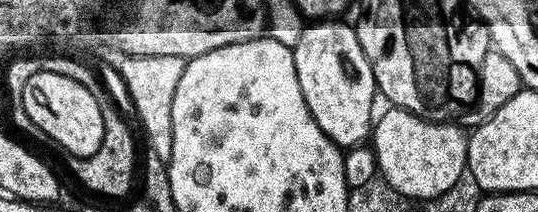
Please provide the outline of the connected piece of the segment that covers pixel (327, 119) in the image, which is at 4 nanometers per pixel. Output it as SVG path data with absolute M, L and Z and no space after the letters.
M315 19L310 23L304 24L301 39L294 47L295 50L295 66L297 67L297 83L301 83L301 95L305 95L305 103L309 107L309 111L313 115L313 119L317 123L317 127L321 127L321 131L325 131L325 135L329 135L329 139L333 144L340 147L362 146L364 142L370 138L373 132L373 112L371 108L375 105L375 97L377 101L377 90L375 80L373 79L373 71L369 59L365 59L365 51L361 51L361 43L355 34L355 25L349 23L346 25L343 19Z

